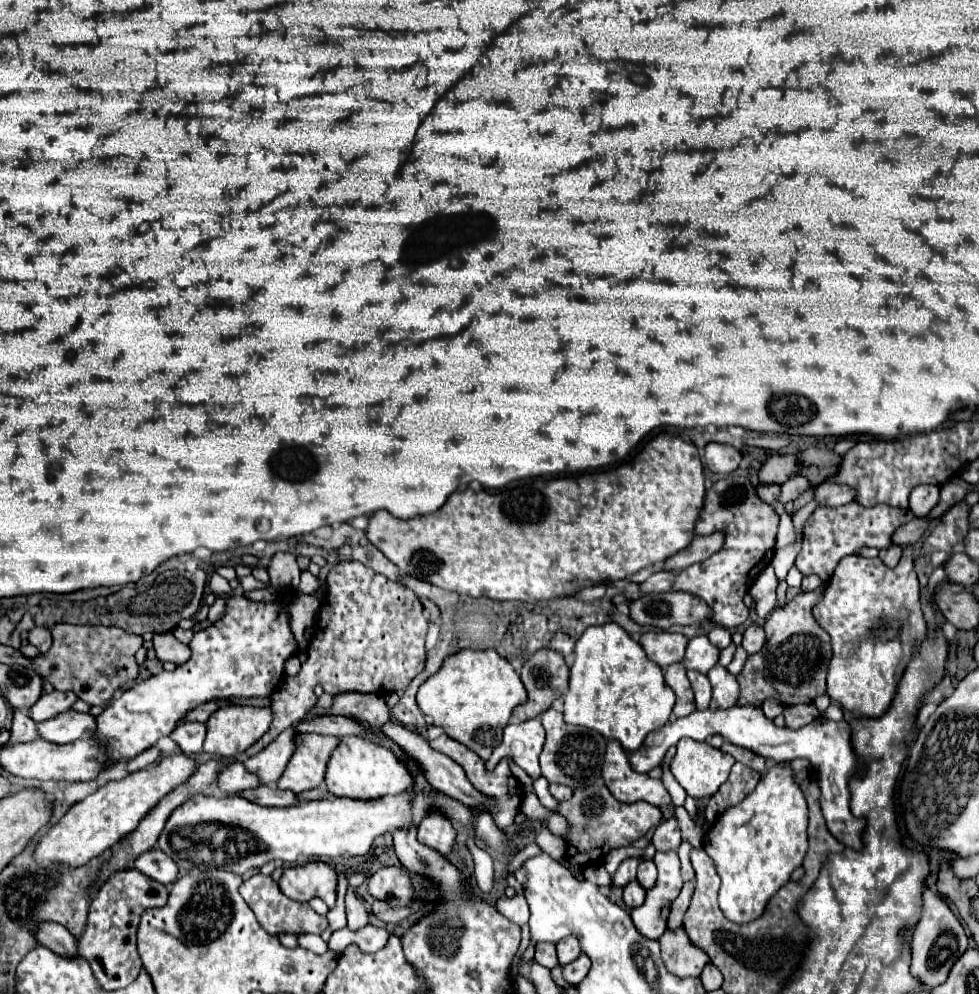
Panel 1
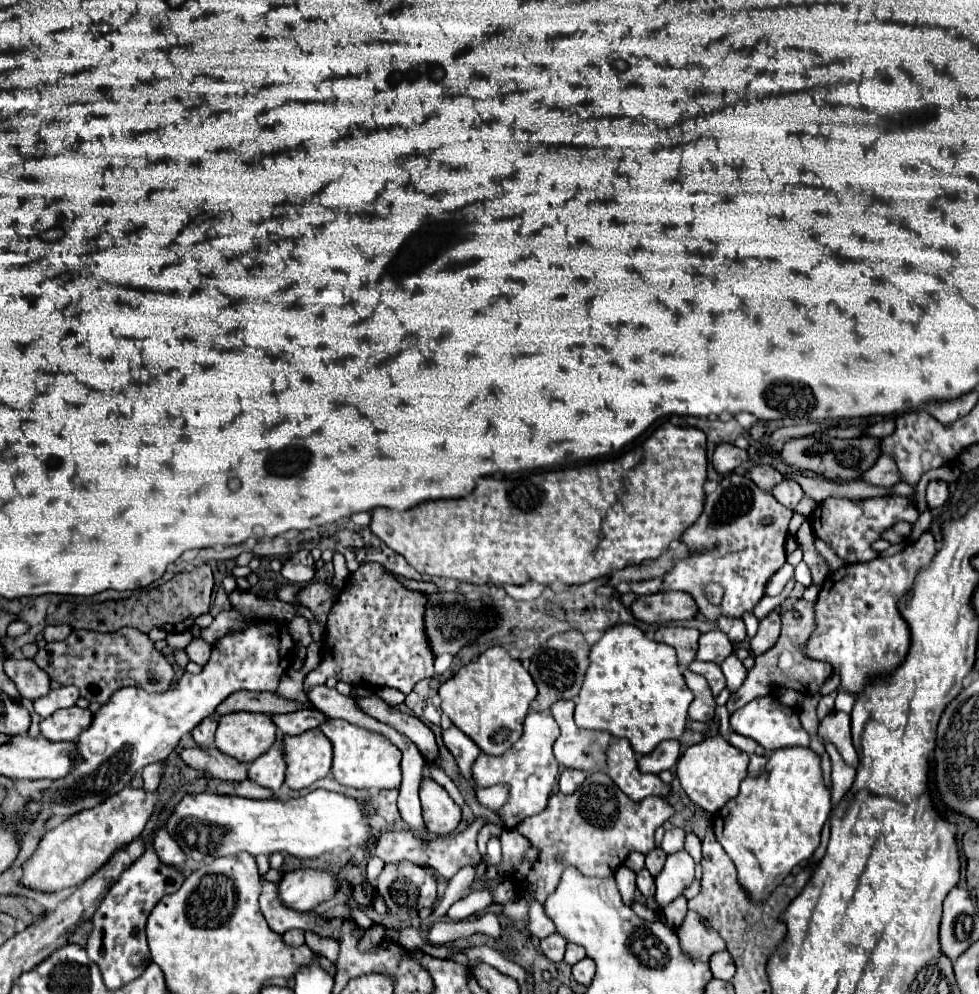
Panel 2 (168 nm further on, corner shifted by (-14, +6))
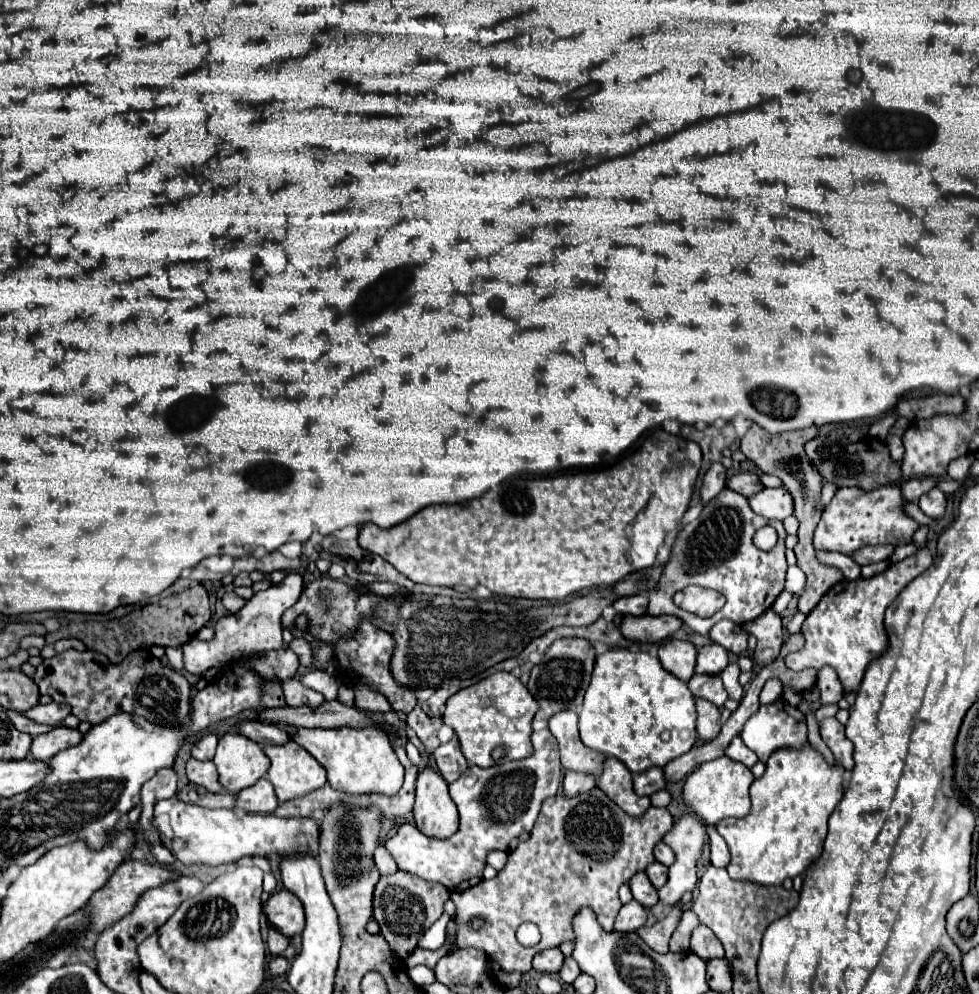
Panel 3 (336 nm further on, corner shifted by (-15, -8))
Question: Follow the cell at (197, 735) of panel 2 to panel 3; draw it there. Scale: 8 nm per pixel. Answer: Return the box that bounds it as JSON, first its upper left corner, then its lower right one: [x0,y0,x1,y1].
[191,734,217,760]

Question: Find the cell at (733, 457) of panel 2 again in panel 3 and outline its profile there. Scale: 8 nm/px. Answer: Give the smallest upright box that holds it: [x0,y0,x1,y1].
[699,462,727,504]

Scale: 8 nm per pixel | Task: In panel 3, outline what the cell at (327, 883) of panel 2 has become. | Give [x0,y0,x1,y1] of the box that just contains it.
[263,890,305,938]

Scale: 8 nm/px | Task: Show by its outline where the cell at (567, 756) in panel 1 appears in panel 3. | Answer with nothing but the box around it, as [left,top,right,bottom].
[549,710,605,776]

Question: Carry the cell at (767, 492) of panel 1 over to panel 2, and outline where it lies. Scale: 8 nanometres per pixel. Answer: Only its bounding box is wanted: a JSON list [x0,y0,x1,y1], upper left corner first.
[748,466,784,492]

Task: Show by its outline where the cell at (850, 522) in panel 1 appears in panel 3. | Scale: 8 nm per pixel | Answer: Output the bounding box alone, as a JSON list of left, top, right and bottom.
[813,484,919,556]

